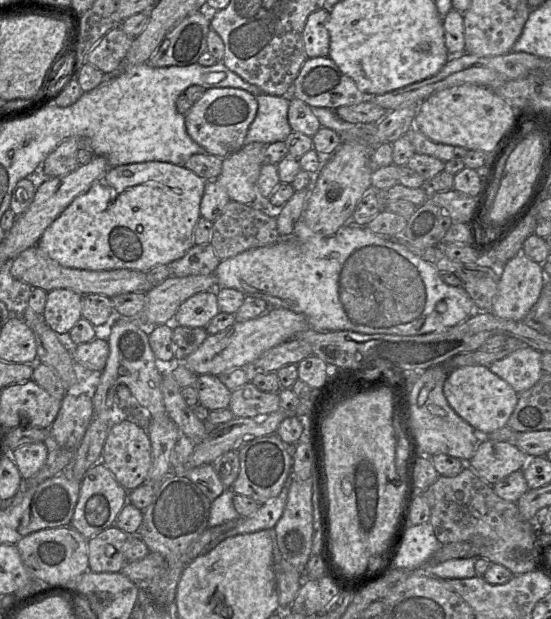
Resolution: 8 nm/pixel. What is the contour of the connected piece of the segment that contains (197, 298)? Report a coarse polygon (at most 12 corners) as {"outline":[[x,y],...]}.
{"outline":[[216,290],[179,306],[171,323],[206,328],[218,313]]}

